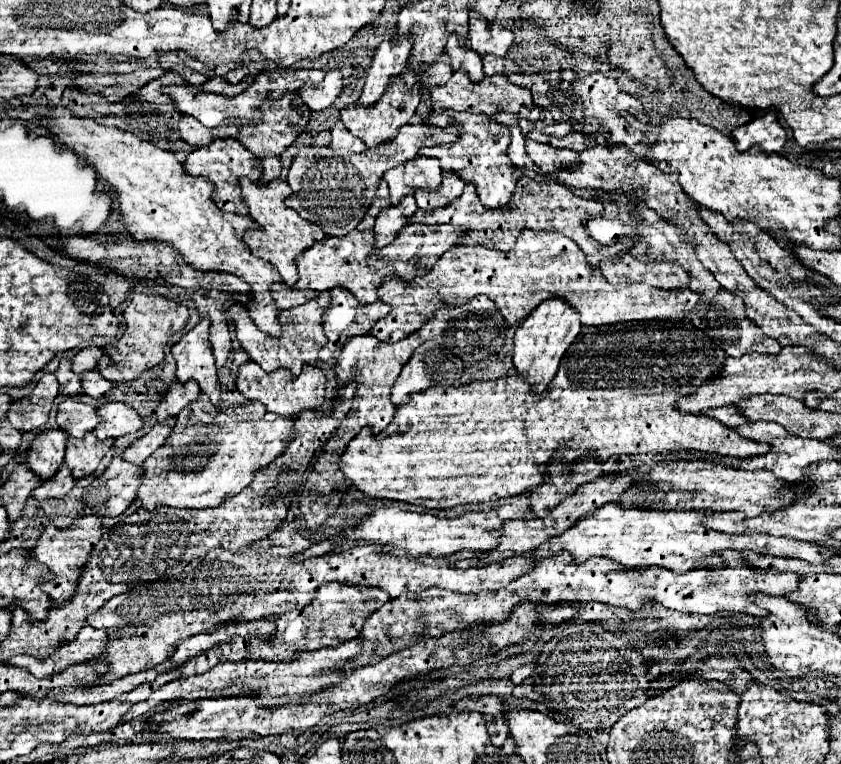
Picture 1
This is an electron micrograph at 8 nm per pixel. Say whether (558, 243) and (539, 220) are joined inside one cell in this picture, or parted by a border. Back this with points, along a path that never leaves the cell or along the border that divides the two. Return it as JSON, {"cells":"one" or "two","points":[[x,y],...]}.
{"cells":"two","points":[[483,247],[493,248],[502,252],[512,251],[515,248],[518,236],[524,230],[564,233],[580,245],[592,272],[600,271]]}

